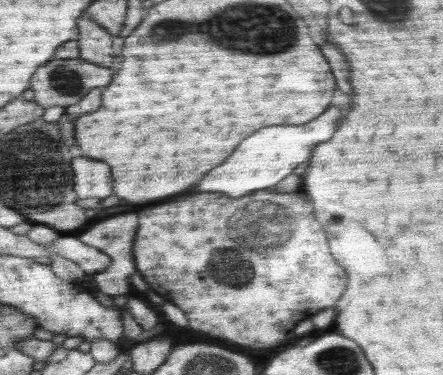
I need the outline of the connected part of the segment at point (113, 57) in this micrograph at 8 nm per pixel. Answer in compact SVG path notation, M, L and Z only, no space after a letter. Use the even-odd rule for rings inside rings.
M79 19L79 58L85 61L103 65L103 67L117 67L119 50L115 38L107 33L105 28L91 23L89 19Z

